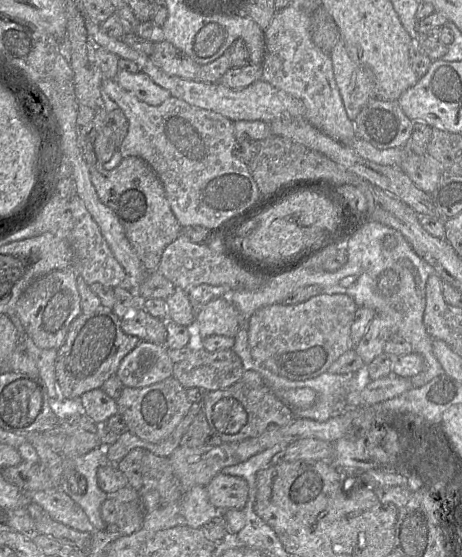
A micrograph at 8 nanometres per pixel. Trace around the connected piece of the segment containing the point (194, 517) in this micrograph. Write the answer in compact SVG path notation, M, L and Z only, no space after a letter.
M200 485L194 486L184 493L180 503L186 525L192 528L202 528L220 512L225 512L218 510L210 503L206 487Z

